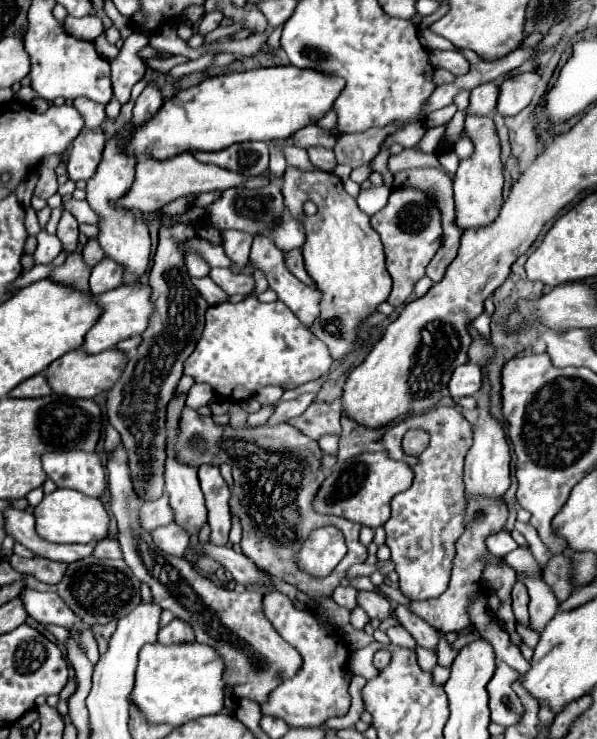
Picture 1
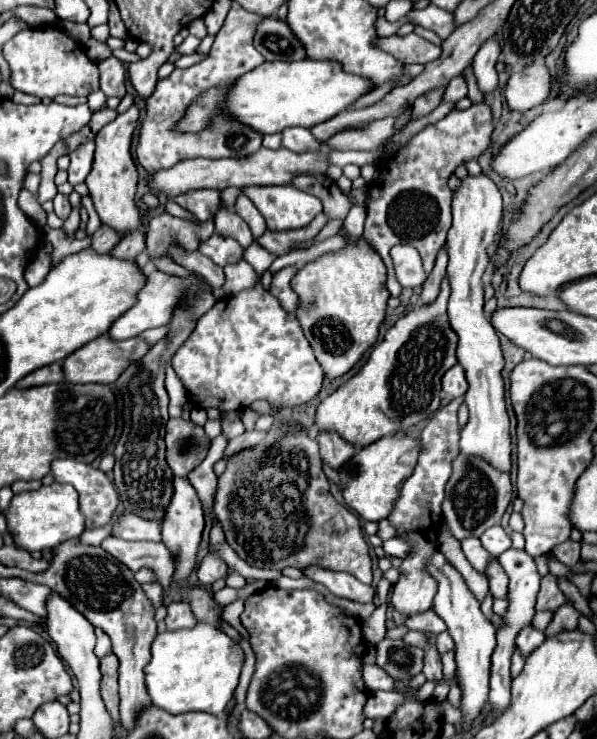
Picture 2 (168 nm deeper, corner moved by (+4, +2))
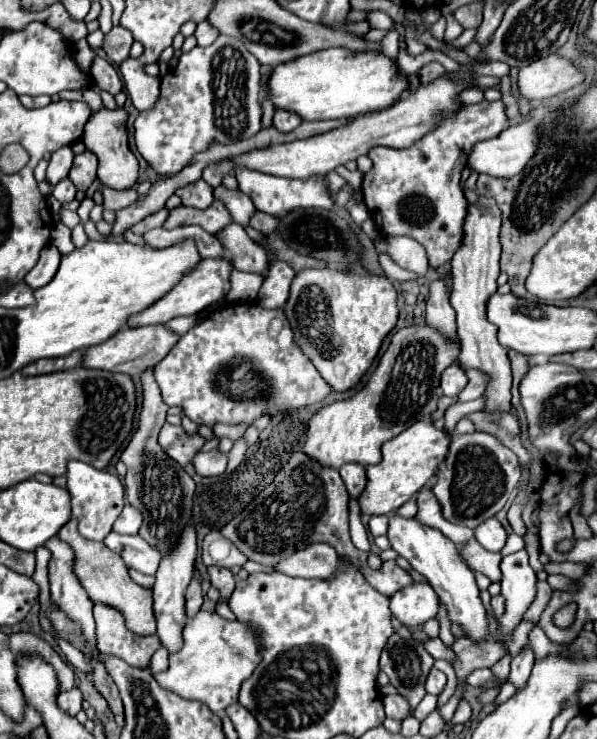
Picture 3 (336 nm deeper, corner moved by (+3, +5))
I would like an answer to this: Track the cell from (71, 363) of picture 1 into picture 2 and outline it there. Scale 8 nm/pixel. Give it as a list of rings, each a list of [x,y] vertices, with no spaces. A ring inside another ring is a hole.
[[[100,336],[86,346],[78,348],[64,360],[64,374],[66,380],[72,384],[88,384],[88,382],[100,382],[100,384],[114,384],[116,378],[132,364],[140,362],[144,354],[150,350],[150,344],[144,342],[140,336],[128,338],[128,340],[112,340],[110,336]]]

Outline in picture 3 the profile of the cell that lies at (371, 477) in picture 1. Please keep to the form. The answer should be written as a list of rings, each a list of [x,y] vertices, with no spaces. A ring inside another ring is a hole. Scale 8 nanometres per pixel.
[[[417,421],[397,437],[385,441],[381,445],[381,463],[365,467],[367,485],[359,495],[359,507],[365,515],[387,515],[399,509],[405,501],[409,501],[429,479],[435,475],[439,459],[443,461],[449,449],[451,437],[437,429],[431,421]]]

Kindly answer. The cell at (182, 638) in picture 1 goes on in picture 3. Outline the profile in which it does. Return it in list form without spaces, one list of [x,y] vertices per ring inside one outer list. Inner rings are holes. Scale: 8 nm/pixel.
[[[193,579],[187,587],[187,593],[185,593],[185,613],[187,613],[187,619],[193,619],[193,615],[199,611],[203,603],[203,595],[201,595],[201,585],[197,579]]]

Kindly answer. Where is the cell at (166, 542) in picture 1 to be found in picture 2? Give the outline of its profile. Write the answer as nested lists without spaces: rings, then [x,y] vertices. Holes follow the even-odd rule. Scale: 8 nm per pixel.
[[[124,512],[112,528],[112,536],[124,538],[124,540],[154,540],[160,542],[160,524],[152,520],[138,518],[130,512]]]

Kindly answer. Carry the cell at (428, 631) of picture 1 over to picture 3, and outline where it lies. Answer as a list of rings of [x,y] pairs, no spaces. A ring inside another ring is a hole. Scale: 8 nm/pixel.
[[[431,669],[431,673],[429,673],[429,677],[427,677],[427,683],[425,683],[425,689],[427,689],[427,693],[441,693],[443,691],[443,687],[445,687],[445,683],[447,683],[447,679],[445,679],[445,673],[441,673],[439,669]]]

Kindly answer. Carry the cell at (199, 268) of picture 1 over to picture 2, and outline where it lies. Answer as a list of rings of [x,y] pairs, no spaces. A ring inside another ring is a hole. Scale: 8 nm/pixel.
[[[214,234],[208,240],[204,240],[198,250],[212,258],[218,266],[240,262],[244,258],[244,248],[234,238],[224,238],[220,234]]]

